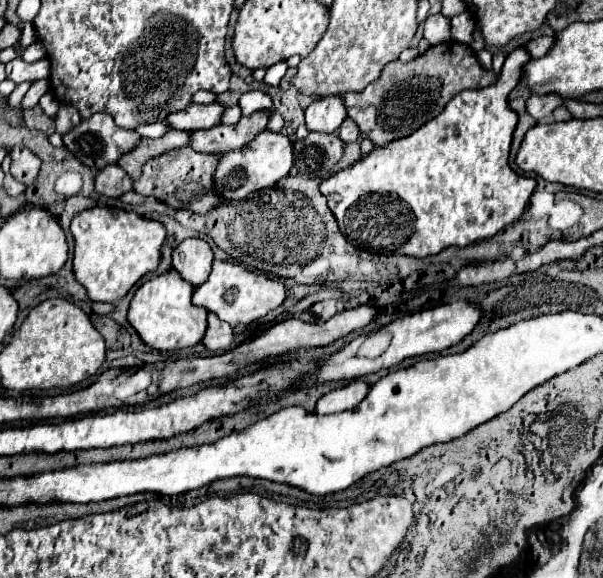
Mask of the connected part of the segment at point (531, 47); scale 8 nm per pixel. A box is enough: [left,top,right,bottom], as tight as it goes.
[526,37,554,59]

